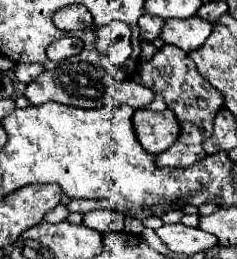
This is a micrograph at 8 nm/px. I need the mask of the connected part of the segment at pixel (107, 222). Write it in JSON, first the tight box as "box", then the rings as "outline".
{"box":[83,209,125,235],"outline":[[[97,209],[97,211],[89,211],[83,217],[83,225],[99,231],[101,235],[111,233],[111,231],[123,231],[123,219],[125,215],[113,209]]]}

